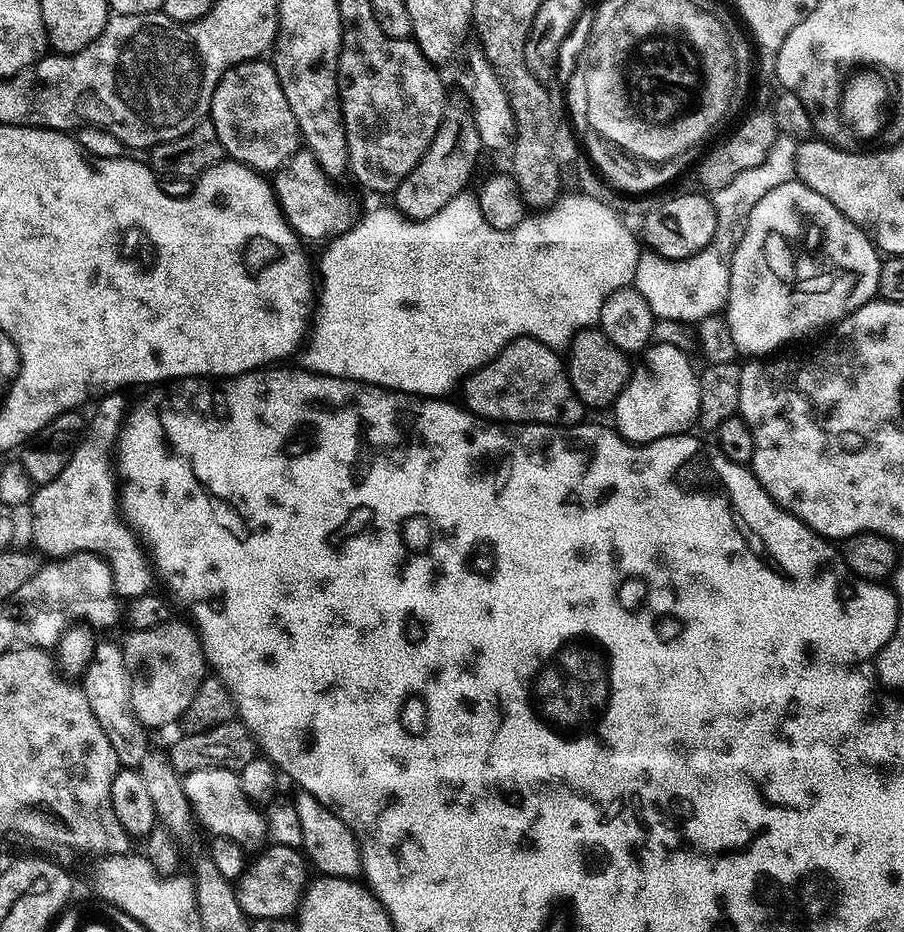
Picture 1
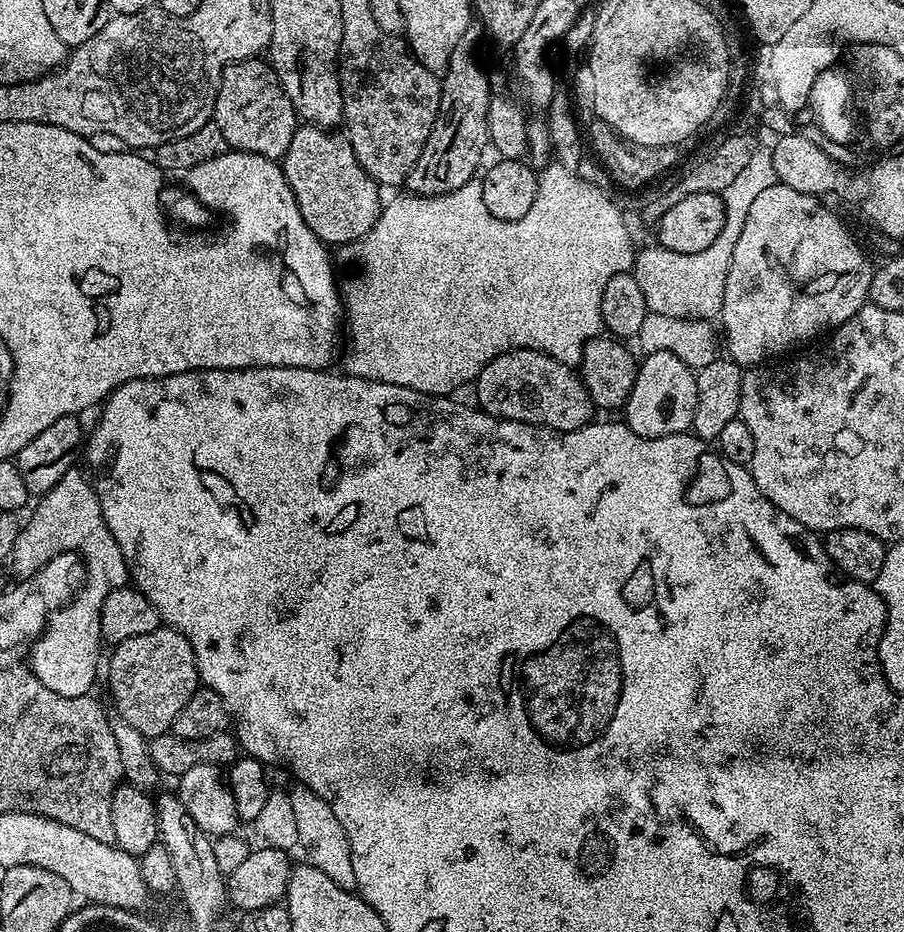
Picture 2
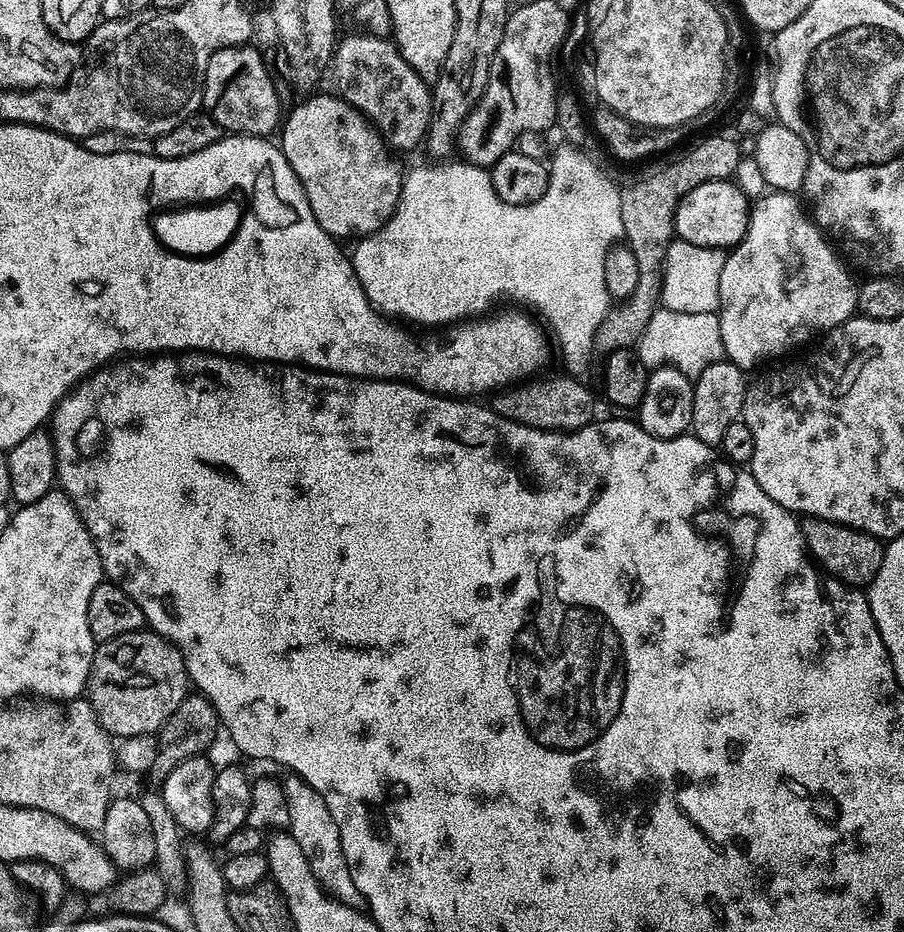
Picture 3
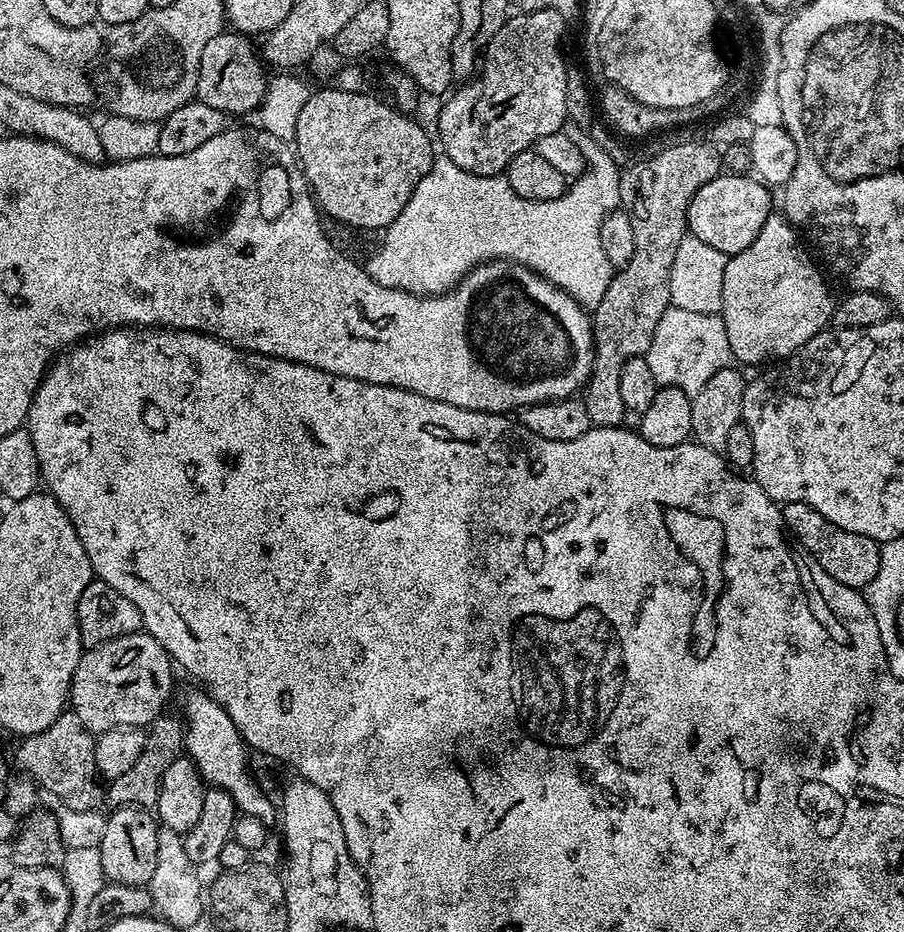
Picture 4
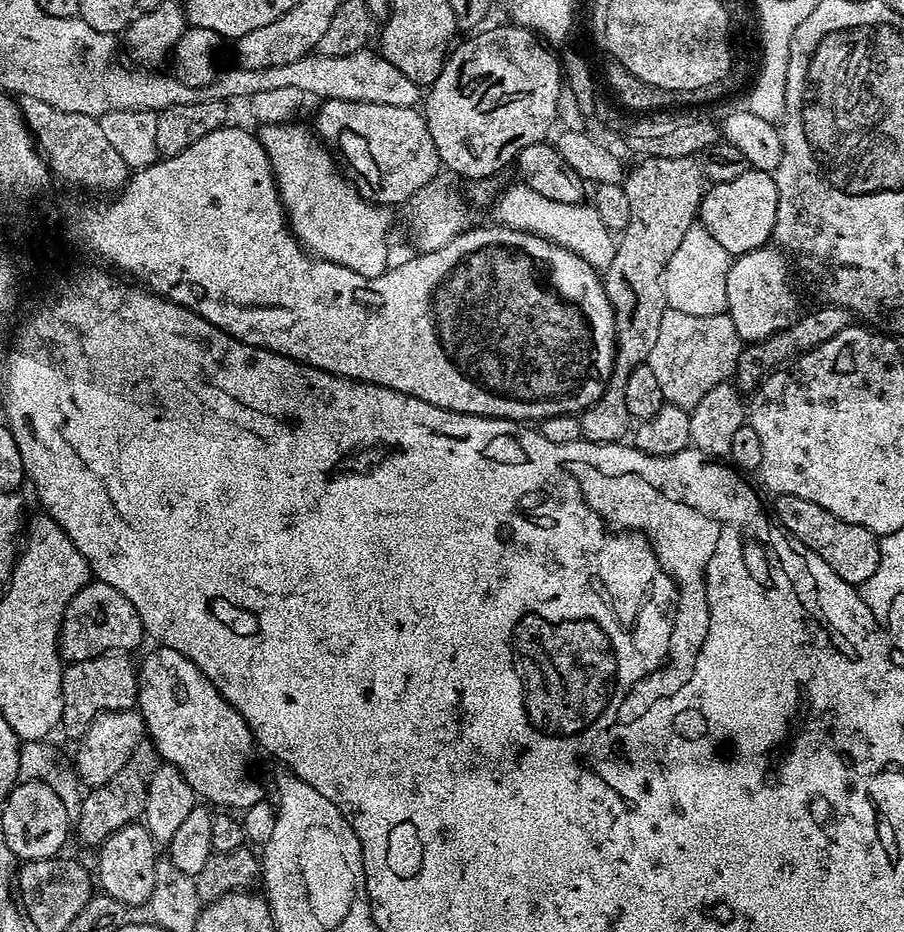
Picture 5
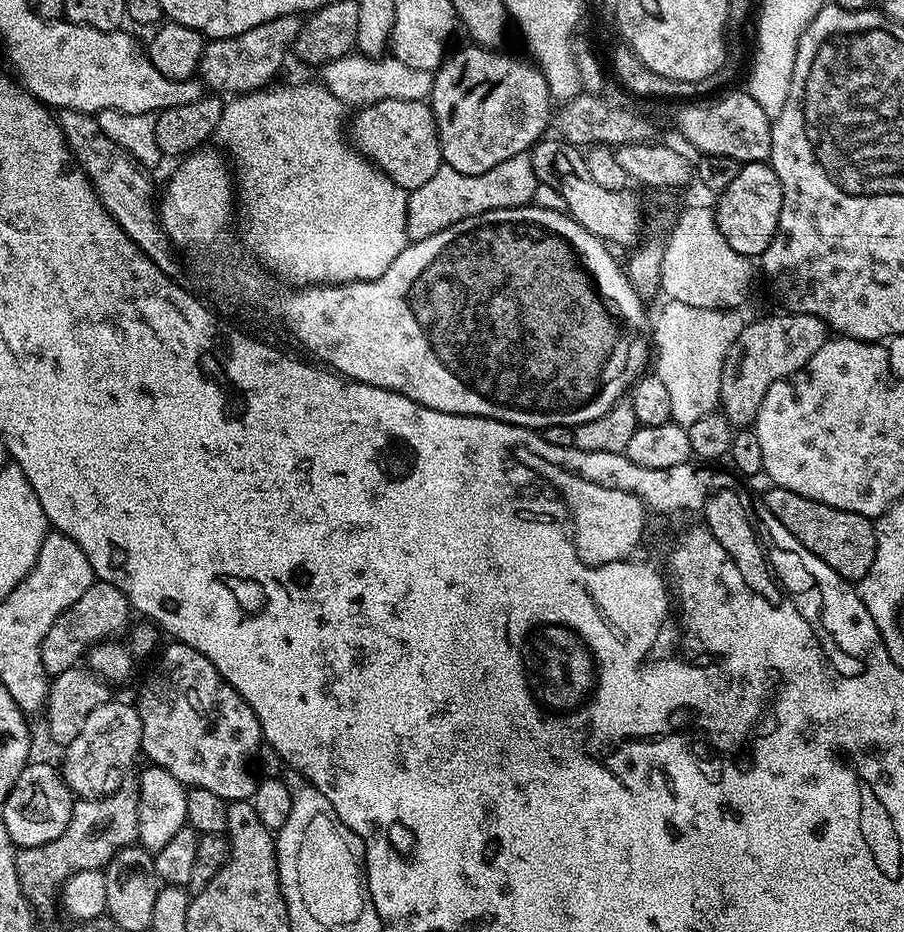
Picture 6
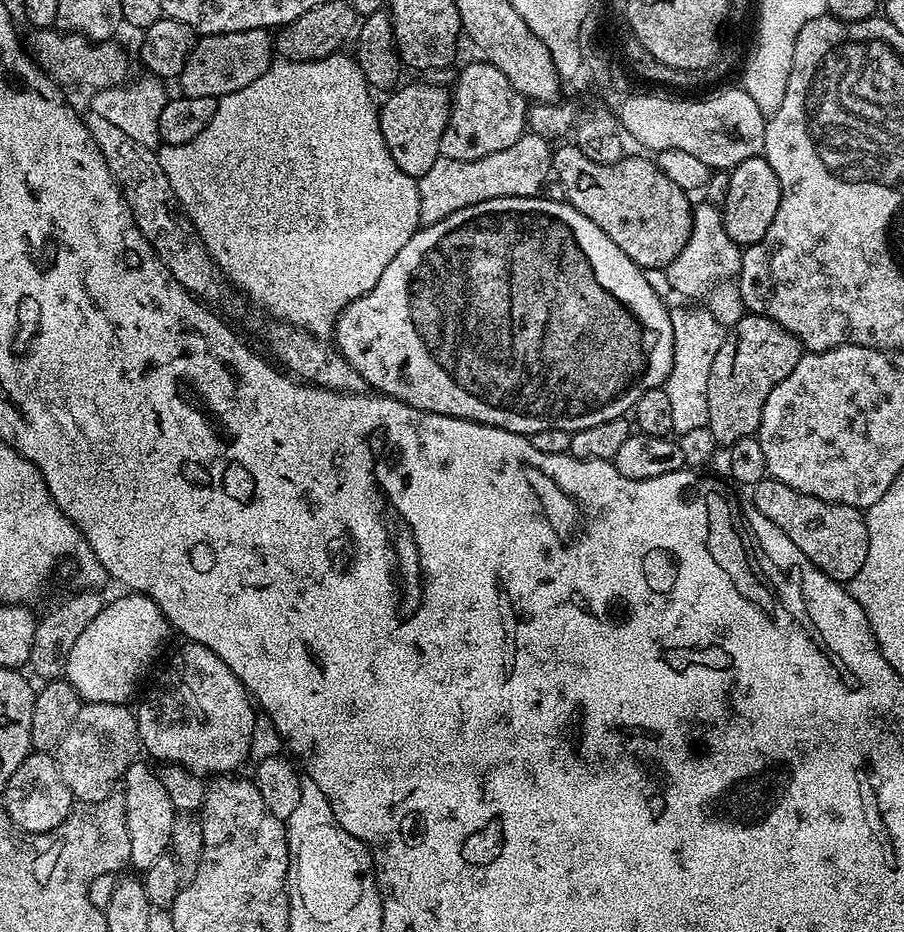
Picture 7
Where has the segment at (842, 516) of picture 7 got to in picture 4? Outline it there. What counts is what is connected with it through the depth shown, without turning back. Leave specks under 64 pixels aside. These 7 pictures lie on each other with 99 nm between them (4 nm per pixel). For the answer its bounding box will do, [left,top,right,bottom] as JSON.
[783,502,881,590]

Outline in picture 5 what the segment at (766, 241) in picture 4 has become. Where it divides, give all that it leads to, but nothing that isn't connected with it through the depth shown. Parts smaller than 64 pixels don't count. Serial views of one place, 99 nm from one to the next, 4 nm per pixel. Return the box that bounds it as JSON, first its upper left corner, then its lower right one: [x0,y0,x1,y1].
[726,246,800,344]

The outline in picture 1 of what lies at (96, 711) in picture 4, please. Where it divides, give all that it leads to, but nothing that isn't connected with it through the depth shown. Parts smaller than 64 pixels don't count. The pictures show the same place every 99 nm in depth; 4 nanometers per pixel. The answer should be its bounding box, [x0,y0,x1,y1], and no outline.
[122,618,206,730]

